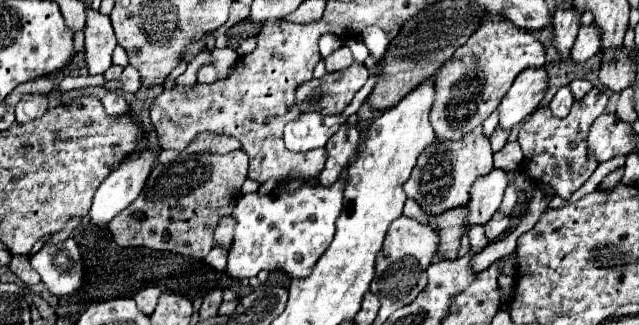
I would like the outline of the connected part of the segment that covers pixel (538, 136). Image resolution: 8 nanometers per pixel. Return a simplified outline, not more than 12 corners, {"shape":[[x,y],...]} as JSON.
{"shape":[[593,88],[565,118],[523,122],[523,170],[569,198],[597,168],[585,132],[605,110]]}

